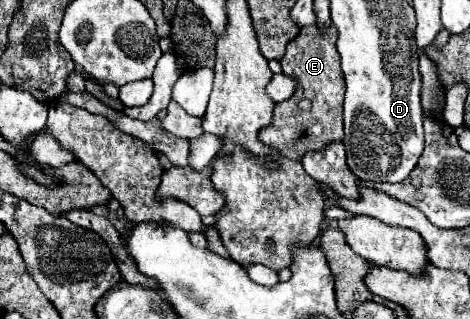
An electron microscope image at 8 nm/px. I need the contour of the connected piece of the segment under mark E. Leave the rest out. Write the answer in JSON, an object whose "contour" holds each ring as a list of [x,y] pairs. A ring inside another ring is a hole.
{"contour":[[[315,25],[303,27],[299,37],[295,37],[295,41],[287,45],[287,53],[281,59],[283,73],[295,77],[299,85],[291,99],[275,105],[275,125],[271,125],[271,129],[263,129],[259,137],[263,137],[263,143],[275,145],[283,153],[283,157],[291,157],[293,161],[301,161],[307,151],[319,151],[331,143],[343,141],[345,81],[335,41],[337,29],[333,25],[329,29],[319,29]],[[301,99],[311,99],[309,111],[301,111],[297,107]]]}

